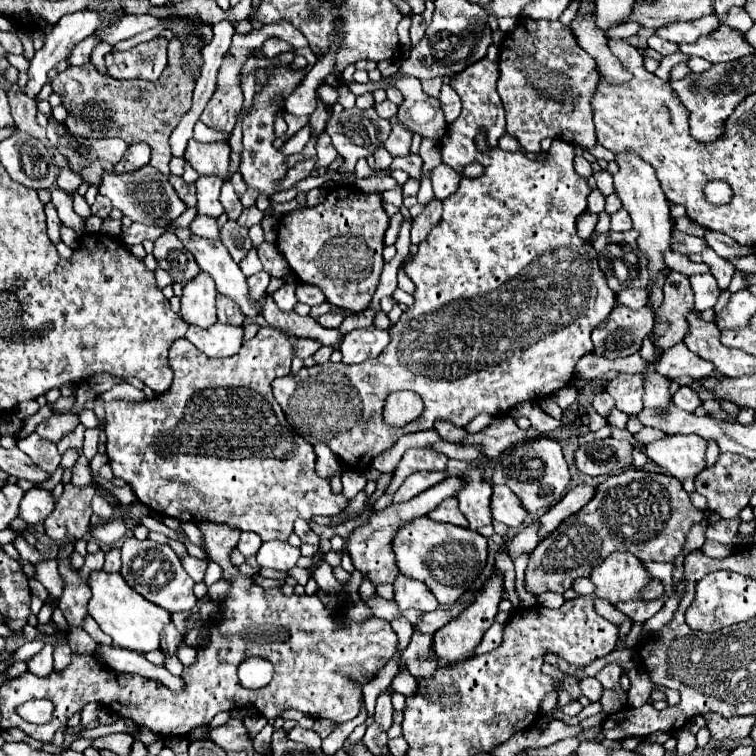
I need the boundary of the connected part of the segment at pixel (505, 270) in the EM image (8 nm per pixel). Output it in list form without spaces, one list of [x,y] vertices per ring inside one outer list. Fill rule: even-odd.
[[[485,59],[485,61],[477,61],[475,65],[471,65],[469,69],[465,69],[463,73],[451,77],[451,87],[457,91],[459,99],[461,99],[461,115],[447,125],[447,133],[441,139],[441,155],[443,155],[443,163],[447,163],[449,167],[453,167],[455,171],[463,171],[465,165],[469,163],[481,163],[485,167],[485,175],[479,179],[469,179],[469,177],[461,177],[459,189],[455,191],[455,195],[447,197],[447,201],[443,201],[443,217],[441,221],[429,231],[429,235],[419,243],[419,251],[413,257],[411,263],[405,265],[407,275],[413,279],[415,283],[415,301],[413,305],[401,315],[401,319],[389,329],[391,335],[391,343],[387,345],[387,349],[383,349],[383,353],[379,353],[379,357],[375,359],[367,359],[359,365],[345,365],[345,363],[323,363],[323,365],[313,365],[313,367],[303,367],[299,373],[289,373],[283,375],[279,379],[273,381],[273,395],[277,399],[277,403],[281,405],[287,421],[291,423],[291,427],[311,445],[317,443],[325,443],[329,445],[329,449],[345,463],[345,467],[349,469],[365,469],[373,457],[377,457],[379,453],[387,451],[393,447],[393,443],[405,435],[405,433],[415,433],[415,431],[427,431],[433,429],[433,423],[437,419],[447,419],[459,427],[467,425],[467,421],[471,421],[473,417],[477,417],[479,413],[487,413],[487,415],[501,415],[501,413],[509,413],[517,403],[523,401],[537,401],[543,397],[549,397],[551,393],[557,393],[559,389],[563,389],[565,385],[569,385],[575,377],[575,365],[583,355],[589,355],[593,351],[593,343],[591,343],[591,331],[607,319],[607,315],[613,311],[613,307],[617,305],[615,301],[615,291],[607,285],[607,279],[603,277],[603,271],[599,269],[599,261],[597,261],[597,253],[591,245],[591,241],[583,241],[577,235],[577,217],[581,213],[587,211],[587,197],[591,193],[591,187],[587,185],[587,179],[577,175],[575,167],[573,167],[573,157],[575,157],[575,147],[567,141],[559,141],[555,139],[551,143],[551,149],[547,151],[545,161],[529,161],[525,157],[525,153],[521,151],[503,151],[499,149],[499,137],[505,133],[505,109],[501,103],[501,97],[497,93],[497,77],[499,77],[499,65]],[[485,127],[487,129],[487,141],[491,151],[487,153],[479,153],[475,147],[475,135],[479,133],[479,129]],[[401,389],[409,389],[421,395],[423,399],[423,413],[403,425],[403,427],[395,427],[395,425],[387,425],[383,421],[383,405],[385,399],[389,397],[389,393],[393,391],[401,391]]]

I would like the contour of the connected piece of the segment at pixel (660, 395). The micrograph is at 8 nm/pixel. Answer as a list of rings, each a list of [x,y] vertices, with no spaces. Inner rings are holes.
[[[653,369],[643,371],[647,383],[645,383],[645,393],[643,393],[643,403],[645,407],[669,407],[671,397],[669,397],[669,379],[661,377]]]

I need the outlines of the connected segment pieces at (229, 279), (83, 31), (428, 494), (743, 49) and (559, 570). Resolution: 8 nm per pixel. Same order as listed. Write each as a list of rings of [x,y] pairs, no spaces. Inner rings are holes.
[[[193,235],[189,241],[183,241],[183,245],[187,251],[193,253],[201,271],[207,273],[215,281],[217,291],[231,297],[241,307],[245,317],[249,319],[261,317],[263,299],[259,303],[253,303],[249,299],[245,275],[241,273],[239,265],[231,259],[221,239],[205,239],[205,237]]]
[[[79,11],[79,13],[65,15],[53,27],[53,31],[47,35],[45,47],[35,53],[35,57],[31,61],[31,67],[27,71],[29,81],[25,83],[23,93],[27,97],[35,99],[37,93],[41,91],[41,87],[47,81],[49,69],[53,69],[55,63],[67,59],[67,55],[71,53],[73,45],[77,45],[79,41],[89,37],[93,31],[97,31],[97,27],[101,23],[103,21],[95,11]]]
[[[447,477],[445,481],[441,481],[439,485],[435,485],[433,489],[427,489],[423,493],[419,493],[419,497],[413,497],[411,501],[399,503],[399,505],[389,505],[383,511],[371,511],[367,523],[363,523],[361,527],[353,529],[349,539],[347,539],[347,553],[355,565],[355,569],[367,577],[373,585],[379,583],[393,583],[395,577],[399,575],[397,567],[395,567],[395,555],[391,549],[391,539],[395,537],[395,533],[399,531],[399,527],[403,527],[405,523],[409,523],[415,517],[423,517],[429,511],[433,511],[445,497],[457,495],[457,491],[463,487],[461,477]]]
[[[725,25],[709,35],[699,37],[695,43],[679,43],[679,51],[683,51],[685,55],[703,57],[709,63],[733,61],[753,53],[751,45],[743,39],[743,33],[729,29]]]
[[[627,469],[603,481],[597,487],[597,495],[579,513],[567,517],[535,547],[525,571],[525,589],[533,595],[545,591],[565,593],[575,579],[591,577],[591,569],[607,553],[621,549],[681,549],[687,531],[701,517],[703,513],[693,507],[681,481],[675,481],[675,477]]]

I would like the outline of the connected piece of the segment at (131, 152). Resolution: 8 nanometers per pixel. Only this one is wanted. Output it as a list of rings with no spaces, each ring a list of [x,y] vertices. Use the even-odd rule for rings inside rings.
[[[133,143],[127,147],[127,153],[123,155],[123,159],[119,163],[115,163],[113,171],[115,173],[127,173],[133,169],[139,169],[143,165],[147,165],[151,159],[151,149],[147,143]]]

